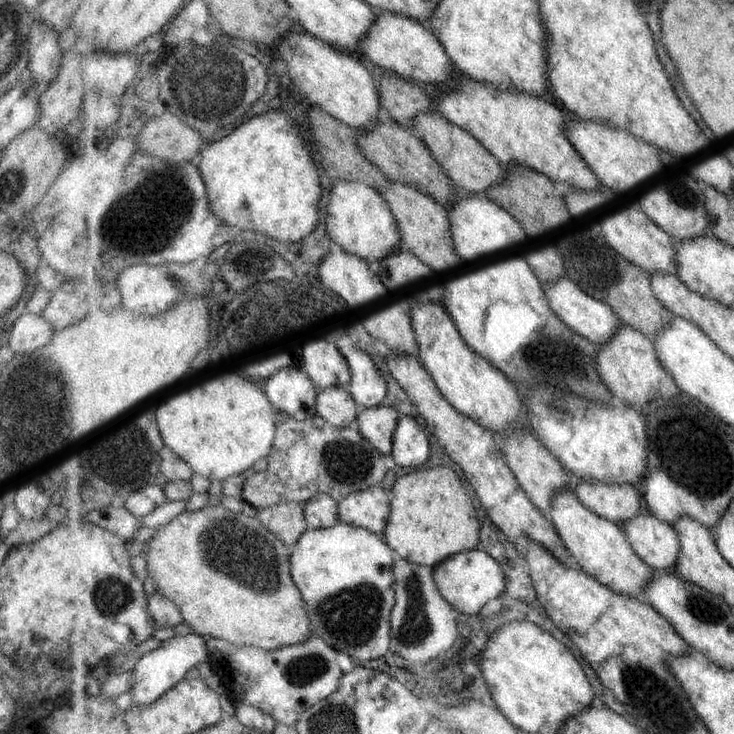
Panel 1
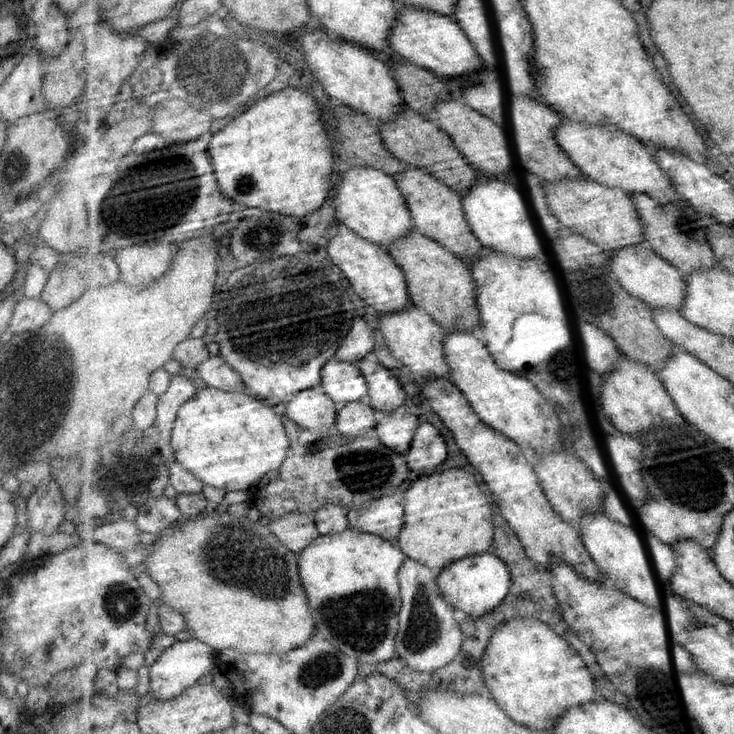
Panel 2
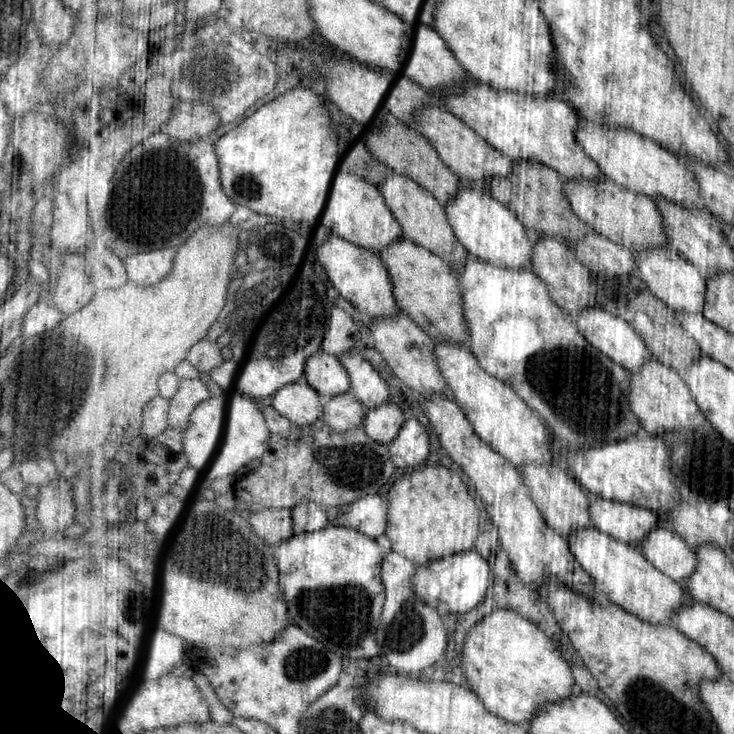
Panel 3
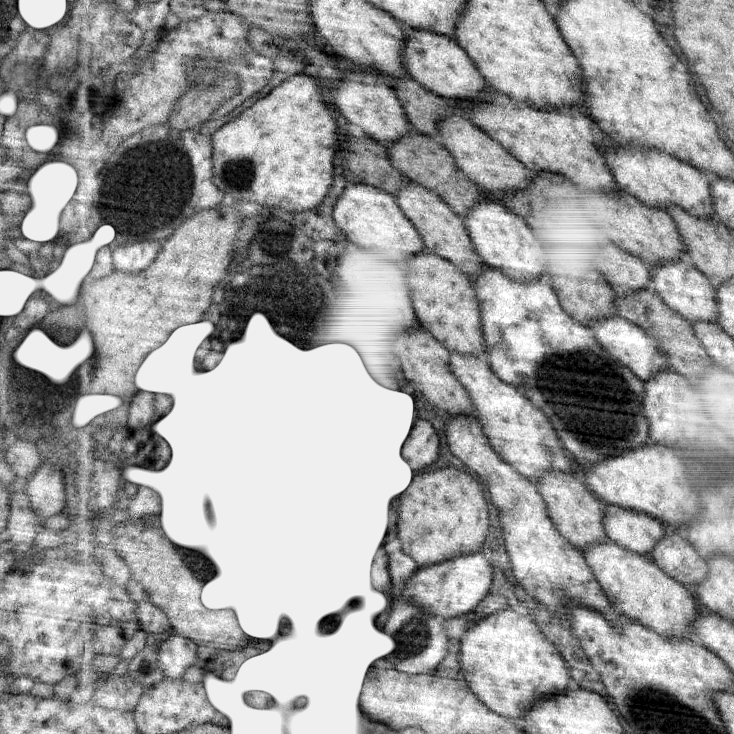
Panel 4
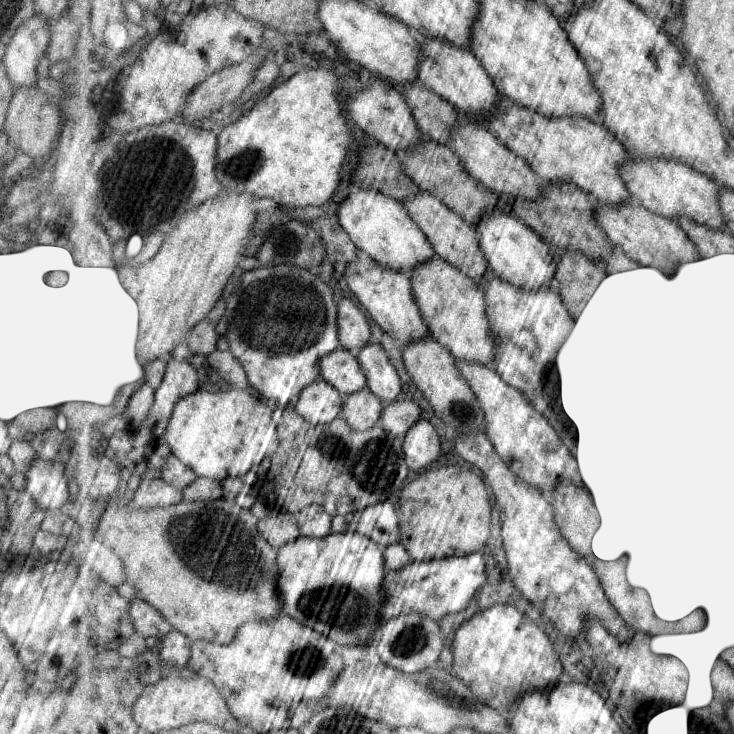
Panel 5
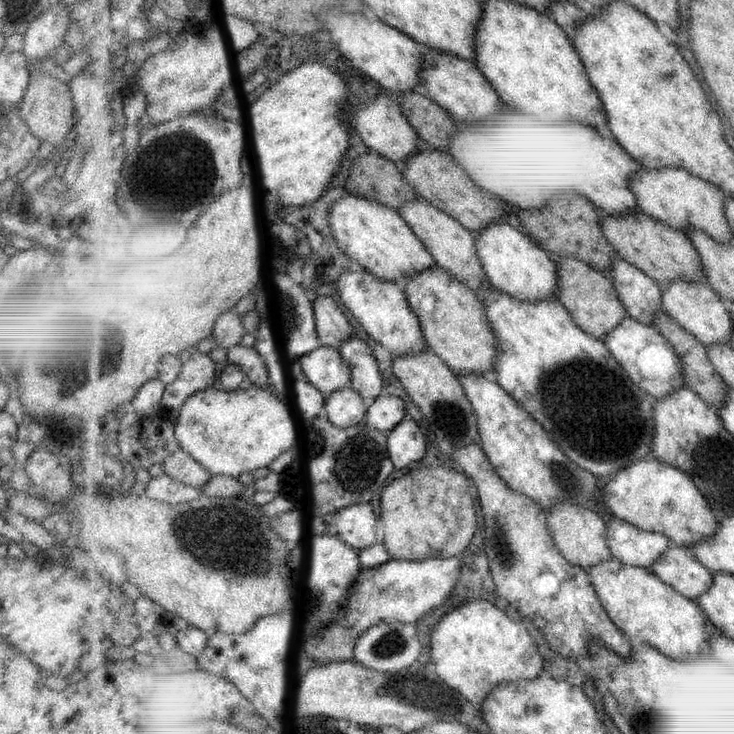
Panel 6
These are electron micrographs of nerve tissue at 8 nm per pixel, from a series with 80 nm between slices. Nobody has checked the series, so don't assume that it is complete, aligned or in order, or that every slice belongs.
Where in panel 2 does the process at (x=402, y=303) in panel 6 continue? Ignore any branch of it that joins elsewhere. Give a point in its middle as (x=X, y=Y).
(x=376, y=276)

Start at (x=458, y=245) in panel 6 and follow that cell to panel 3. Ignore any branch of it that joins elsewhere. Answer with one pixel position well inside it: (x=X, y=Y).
(x=424, y=219)

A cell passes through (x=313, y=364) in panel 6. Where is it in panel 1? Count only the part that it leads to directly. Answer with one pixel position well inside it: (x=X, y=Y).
(x=326, y=363)

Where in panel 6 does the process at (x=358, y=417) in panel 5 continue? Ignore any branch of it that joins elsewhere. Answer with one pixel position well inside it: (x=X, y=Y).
(x=347, y=409)

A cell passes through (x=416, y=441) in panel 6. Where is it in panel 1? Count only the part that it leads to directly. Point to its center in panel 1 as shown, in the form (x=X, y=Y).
(x=412, y=446)

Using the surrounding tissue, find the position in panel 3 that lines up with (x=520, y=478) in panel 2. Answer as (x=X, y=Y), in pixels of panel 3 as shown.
(x=500, y=480)

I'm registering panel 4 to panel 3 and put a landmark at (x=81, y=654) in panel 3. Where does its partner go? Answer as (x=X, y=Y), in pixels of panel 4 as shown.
(x=59, y=645)

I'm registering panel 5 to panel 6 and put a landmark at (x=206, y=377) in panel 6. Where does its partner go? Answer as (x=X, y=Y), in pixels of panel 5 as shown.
(x=191, y=378)

